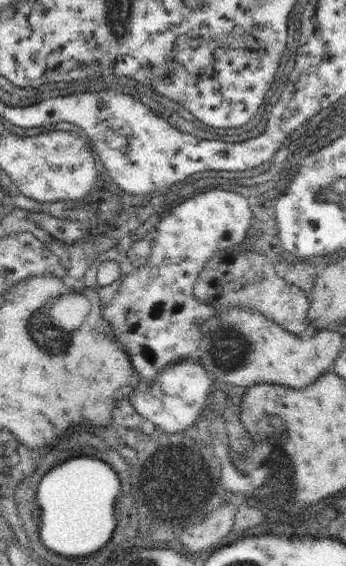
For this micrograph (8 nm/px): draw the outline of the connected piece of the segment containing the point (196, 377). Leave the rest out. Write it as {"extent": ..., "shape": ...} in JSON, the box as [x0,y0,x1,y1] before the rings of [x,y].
{"extent":[129,360,213,432],"shape":[[[185,360],[177,362],[175,366],[167,366],[145,392],[135,388],[135,394],[129,398],[129,402],[143,420],[149,420],[157,426],[157,432],[179,432],[193,428],[197,420],[207,414],[211,404],[211,386],[213,378],[207,374],[207,370],[197,360]]]}

